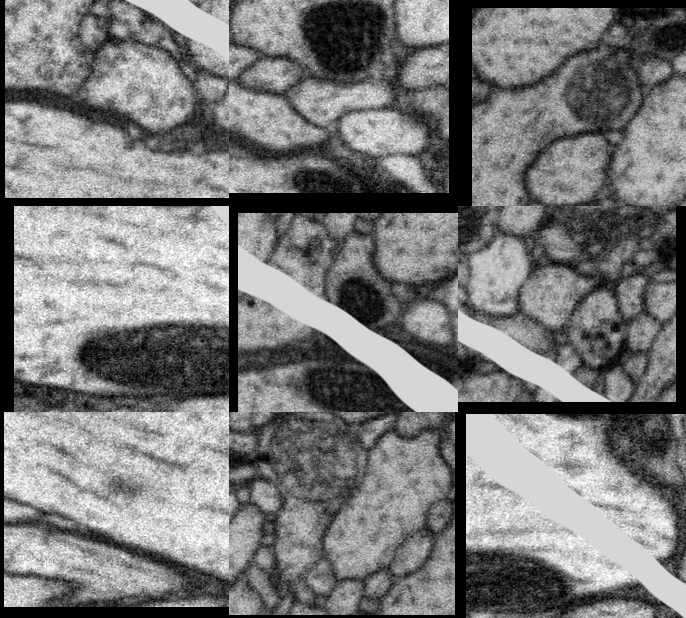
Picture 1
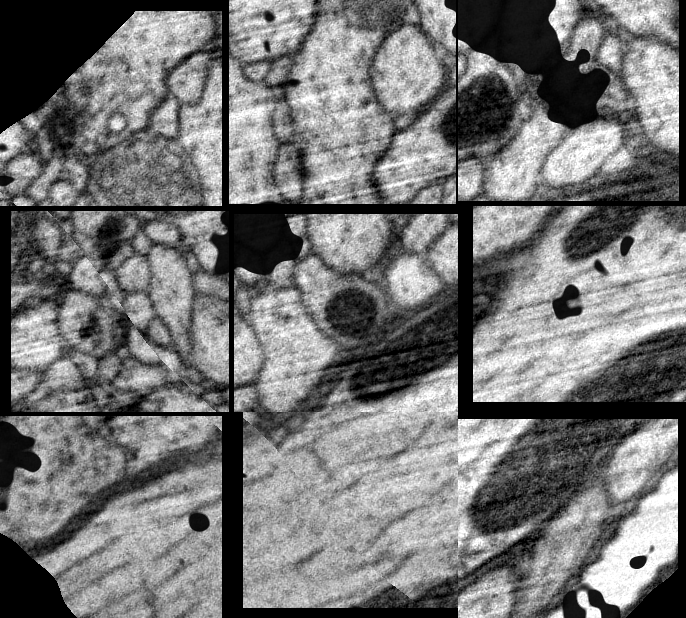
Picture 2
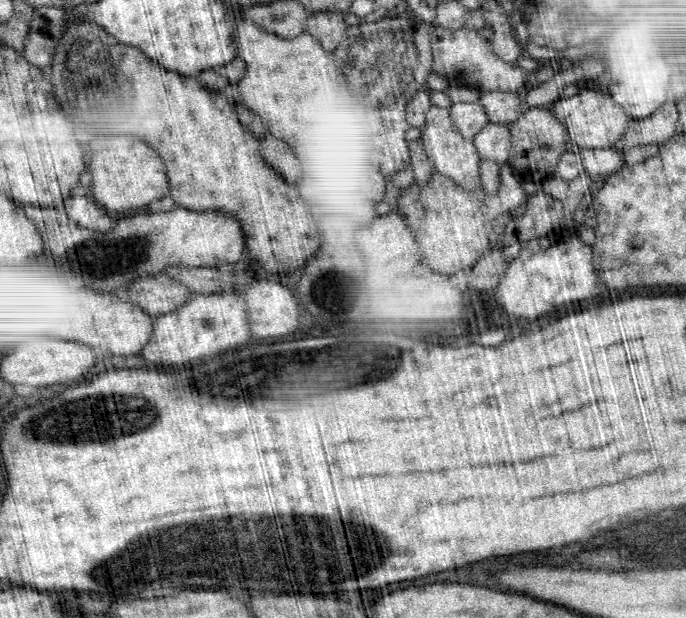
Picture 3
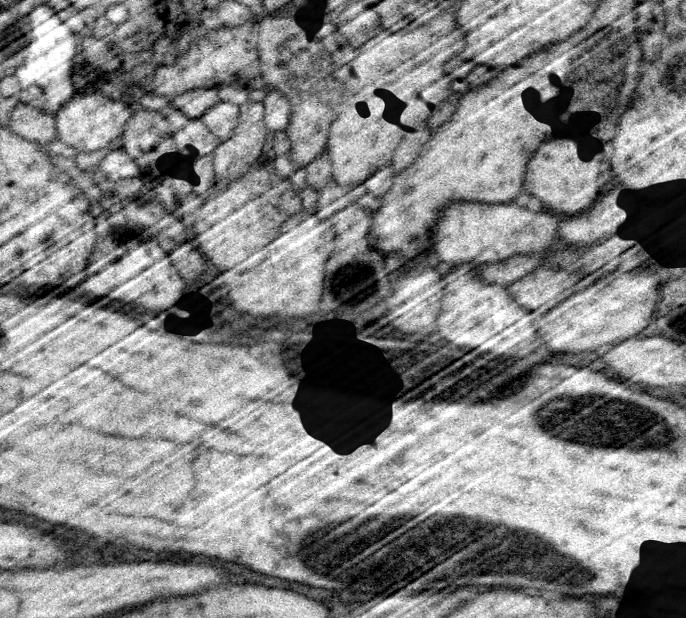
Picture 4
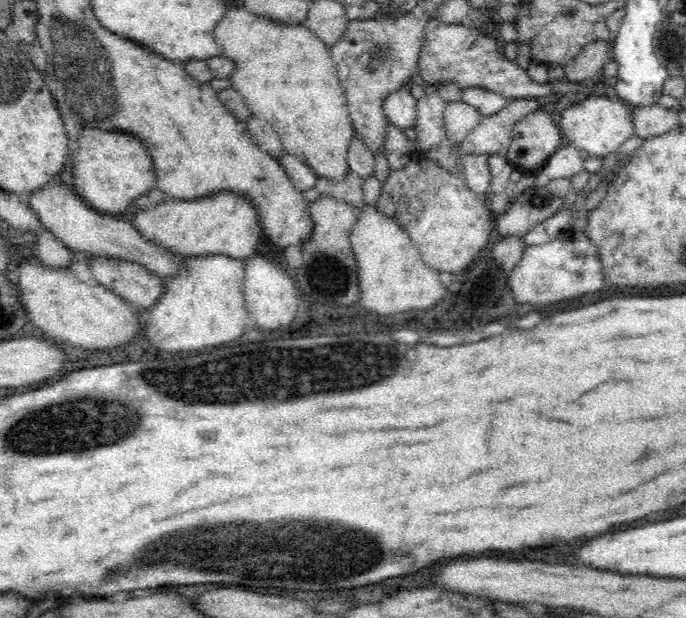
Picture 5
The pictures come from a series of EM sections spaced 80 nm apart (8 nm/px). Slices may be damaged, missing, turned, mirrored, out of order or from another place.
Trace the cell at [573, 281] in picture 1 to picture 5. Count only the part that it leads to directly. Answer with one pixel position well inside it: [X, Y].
[601, 126]

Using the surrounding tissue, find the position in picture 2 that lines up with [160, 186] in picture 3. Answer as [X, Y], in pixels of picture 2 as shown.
[394, 99]

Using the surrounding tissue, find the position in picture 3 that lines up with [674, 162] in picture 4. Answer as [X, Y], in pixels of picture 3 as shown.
[11, 162]

